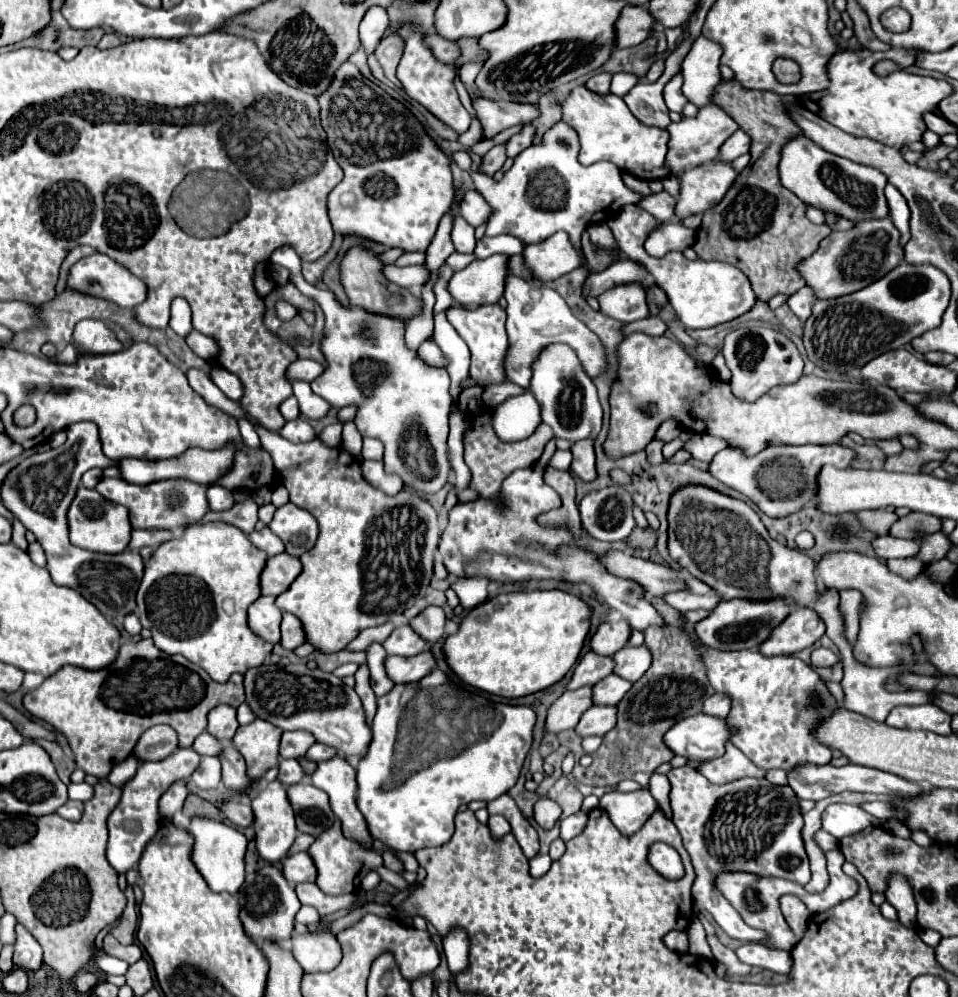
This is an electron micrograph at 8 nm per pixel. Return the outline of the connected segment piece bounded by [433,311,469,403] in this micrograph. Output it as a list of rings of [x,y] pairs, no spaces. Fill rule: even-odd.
[[[439,311],[433,313],[433,321],[435,321],[435,343],[439,345],[439,349],[449,357],[449,365],[447,365],[447,373],[451,377],[451,395],[453,395],[453,403],[457,403],[457,395],[459,395],[459,383],[461,379],[469,377],[469,347],[467,343],[459,337],[459,333],[455,331],[455,327],[451,327],[451,323],[447,321],[447,311]]]

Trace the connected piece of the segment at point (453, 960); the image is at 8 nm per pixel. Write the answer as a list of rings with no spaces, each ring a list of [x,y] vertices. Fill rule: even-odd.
[[[453,925],[445,935],[445,955],[451,975],[459,975],[469,969],[469,937],[463,927]]]

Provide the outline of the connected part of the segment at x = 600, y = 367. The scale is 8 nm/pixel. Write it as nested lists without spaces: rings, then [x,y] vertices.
[[[511,275],[507,281],[505,299],[507,299],[509,349],[507,349],[507,359],[503,361],[503,367],[507,371],[507,381],[527,389],[531,381],[533,361],[539,357],[543,347],[553,345],[553,343],[565,343],[573,347],[577,351],[583,371],[591,379],[607,373],[607,355],[605,355],[605,347],[601,339],[571,313],[571,309],[567,307],[567,303],[561,299],[557,291]]]

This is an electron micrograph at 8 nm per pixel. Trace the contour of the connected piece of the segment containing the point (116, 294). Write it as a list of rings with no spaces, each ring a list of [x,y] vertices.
[[[93,253],[93,255],[83,257],[81,261],[77,261],[71,267],[67,285],[77,289],[77,291],[81,291],[81,293],[89,293],[93,297],[101,297],[101,299],[113,301],[119,307],[127,307],[127,309],[133,309],[139,303],[143,303],[143,299],[147,299],[147,285],[139,277],[135,277],[125,265],[113,261],[111,257],[107,257],[103,253]]]

